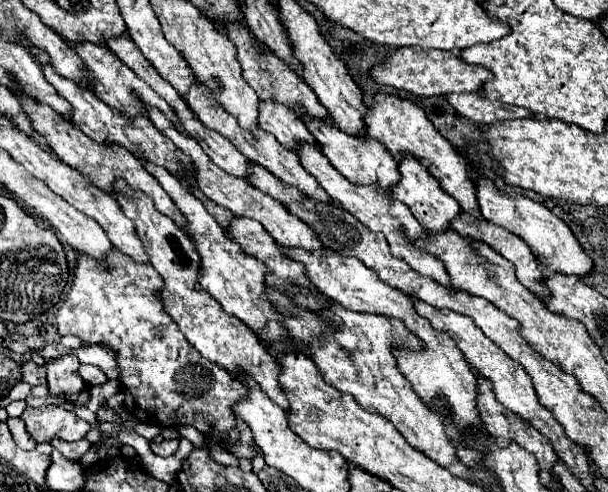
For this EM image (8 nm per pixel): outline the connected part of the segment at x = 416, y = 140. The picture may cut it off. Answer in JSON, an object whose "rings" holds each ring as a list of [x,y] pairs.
{"rings":[[[377,93],[373,97],[373,101],[367,105],[367,115],[363,117],[363,123],[365,123],[367,135],[379,139],[383,143],[383,147],[397,161],[401,159],[401,153],[407,153],[407,155],[413,155],[415,159],[419,159],[433,173],[433,177],[439,181],[439,185],[459,201],[463,211],[481,219],[475,185],[467,177],[467,161],[457,155],[457,151],[451,147],[451,143],[445,137],[441,137],[441,133],[433,127],[433,123],[427,119],[425,111],[419,105],[411,103],[409,99],[401,99],[399,95]]]}

